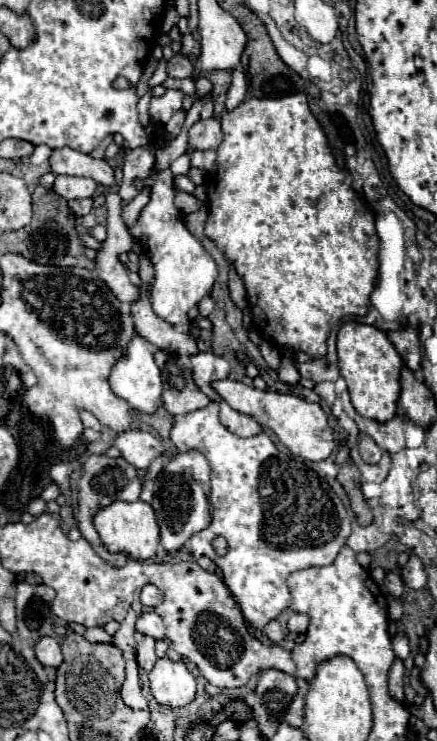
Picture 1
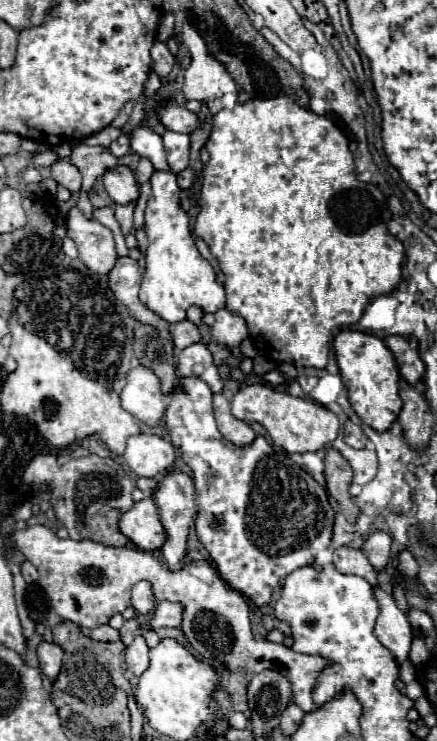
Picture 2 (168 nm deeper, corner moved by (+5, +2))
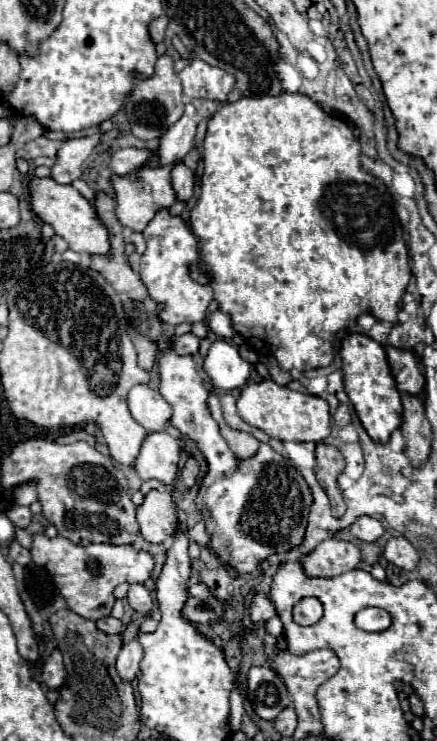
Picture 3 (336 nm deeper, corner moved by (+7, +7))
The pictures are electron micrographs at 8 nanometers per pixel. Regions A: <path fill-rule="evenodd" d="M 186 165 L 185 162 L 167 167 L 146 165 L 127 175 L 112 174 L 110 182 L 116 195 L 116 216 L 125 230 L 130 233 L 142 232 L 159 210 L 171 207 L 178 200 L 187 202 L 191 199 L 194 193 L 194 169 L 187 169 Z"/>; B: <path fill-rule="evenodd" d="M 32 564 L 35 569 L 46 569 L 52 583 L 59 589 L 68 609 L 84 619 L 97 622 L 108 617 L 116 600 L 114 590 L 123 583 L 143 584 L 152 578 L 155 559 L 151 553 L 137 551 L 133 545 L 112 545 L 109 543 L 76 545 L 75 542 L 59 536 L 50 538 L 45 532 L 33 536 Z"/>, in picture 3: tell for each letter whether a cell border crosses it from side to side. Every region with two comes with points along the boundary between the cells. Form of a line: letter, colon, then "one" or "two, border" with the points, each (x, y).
A: two, border (174, 165), (170, 169), (169, 176), (172, 189), (178, 199)
B: one

